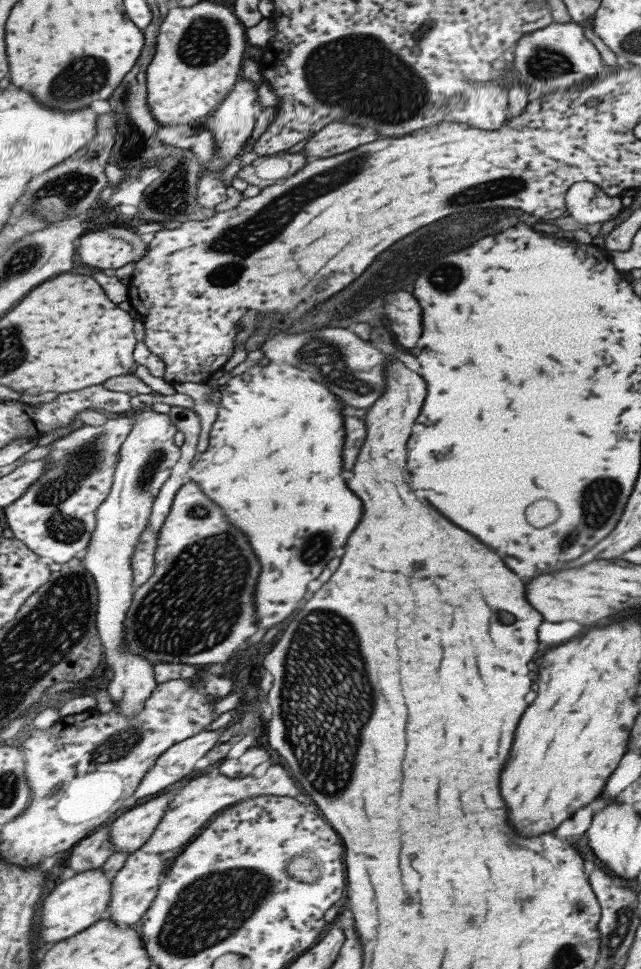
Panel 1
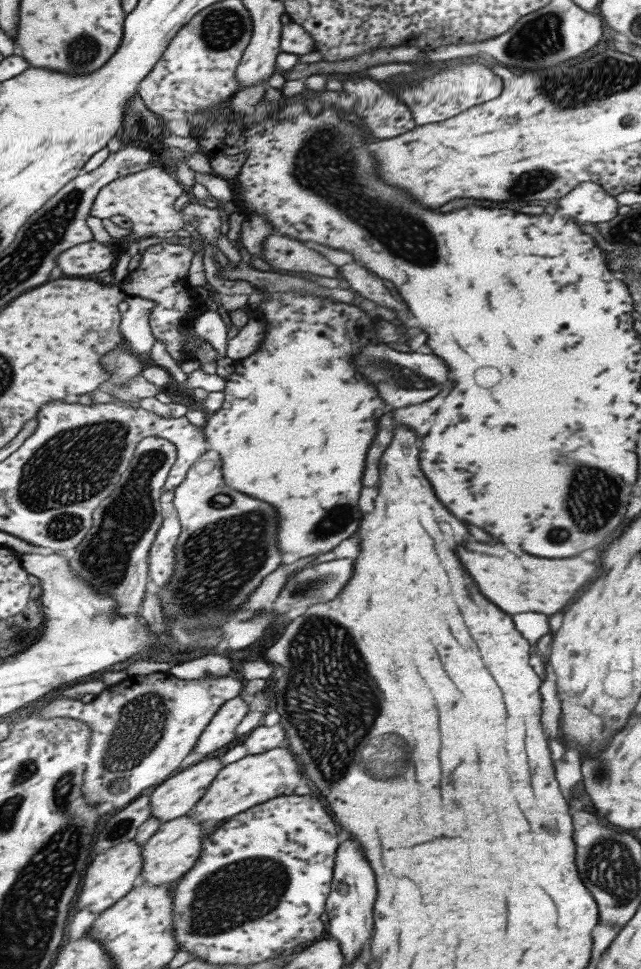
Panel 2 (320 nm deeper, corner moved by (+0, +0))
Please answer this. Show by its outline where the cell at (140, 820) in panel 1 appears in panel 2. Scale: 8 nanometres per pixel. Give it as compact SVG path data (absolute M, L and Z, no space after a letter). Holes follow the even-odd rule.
M221 757L205 758L167 777L149 792L150 816L163 824L187 815L221 767Z

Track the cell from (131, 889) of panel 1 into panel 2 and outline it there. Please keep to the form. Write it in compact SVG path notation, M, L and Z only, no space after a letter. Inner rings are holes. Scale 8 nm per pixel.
M183 815L168 821L160 824L155 833L141 847L142 872L138 883L149 886L169 883L183 876L199 858L203 839L201 837L203 836L203 832L201 832L202 824L195 822L196 818L191 815Z

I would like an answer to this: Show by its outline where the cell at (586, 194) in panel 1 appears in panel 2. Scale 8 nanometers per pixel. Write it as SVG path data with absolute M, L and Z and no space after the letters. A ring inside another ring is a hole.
M583 182L569 190L557 199L560 210L566 217L575 219L579 225L582 223L600 223L611 220L616 215L617 201L602 186L593 182Z

